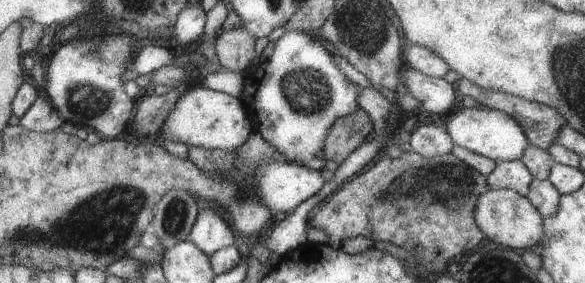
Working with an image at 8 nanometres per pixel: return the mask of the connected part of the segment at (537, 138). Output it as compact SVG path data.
M461 78L454 86L455 89L458 90L459 103L465 96L471 96L475 101L480 102L481 107L506 112L508 116L514 118L514 120L522 126L529 145L536 146L544 151L551 148L552 144L555 144L560 128L562 128L564 124L567 124L566 118L564 118L558 110L551 108L550 106L511 96L510 94L501 91L492 91L481 88L479 85L474 84L472 80L468 80L468 78Z

